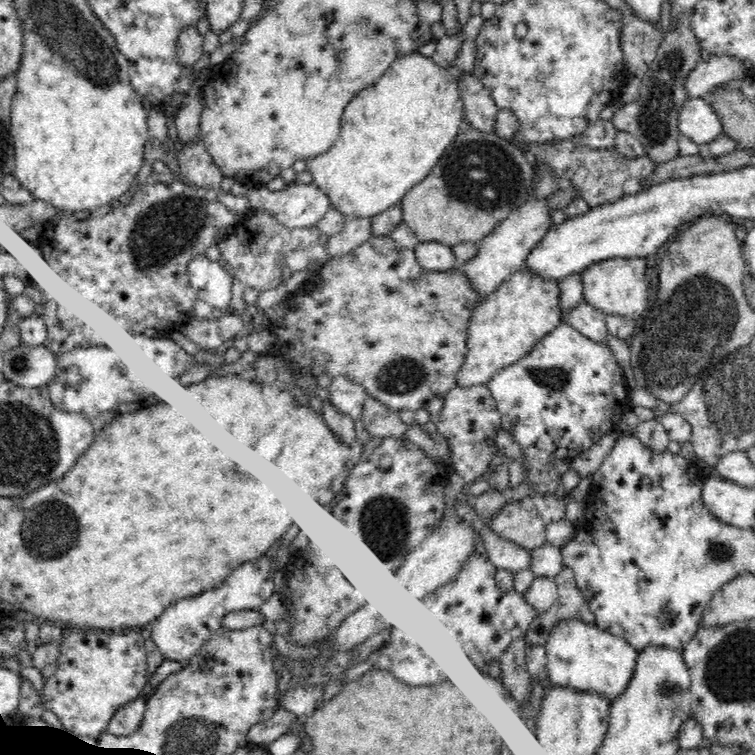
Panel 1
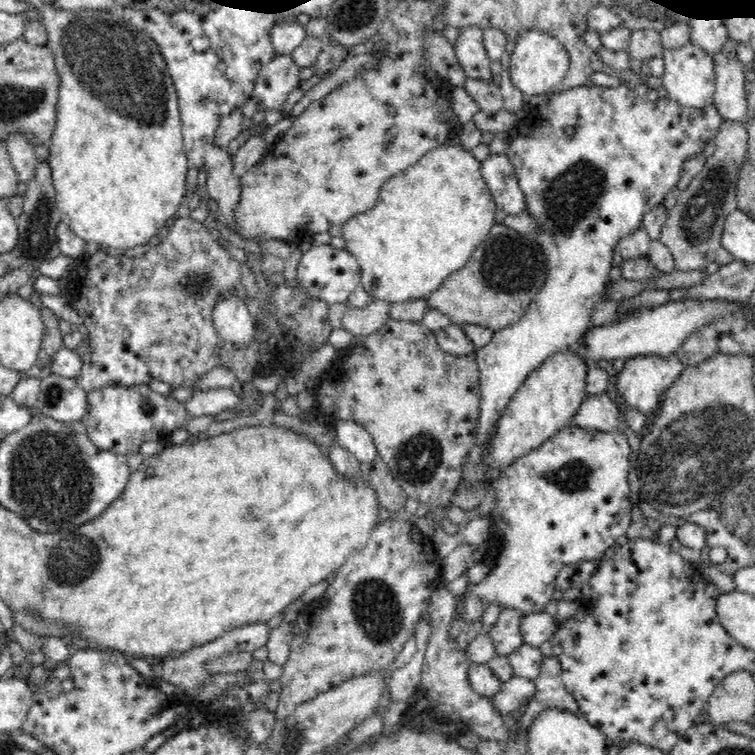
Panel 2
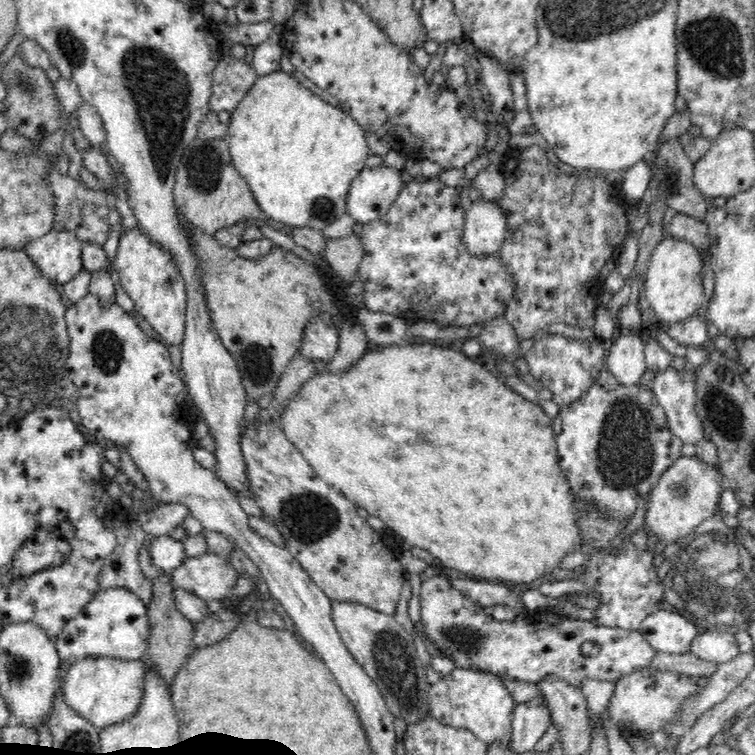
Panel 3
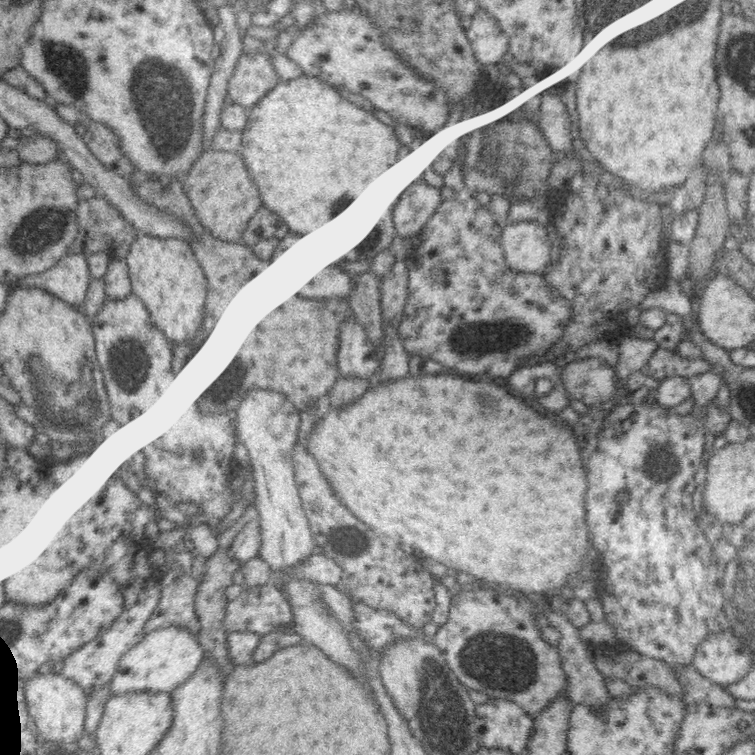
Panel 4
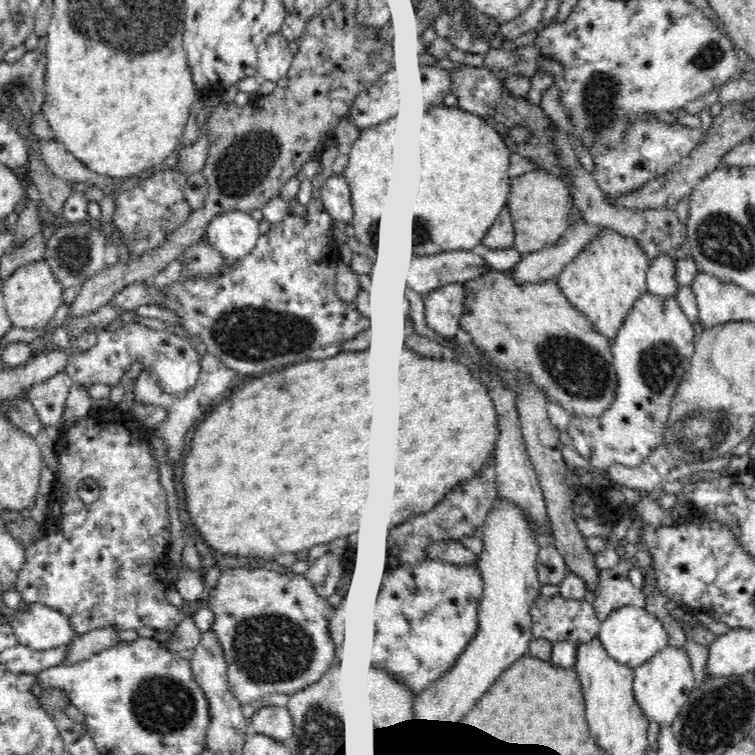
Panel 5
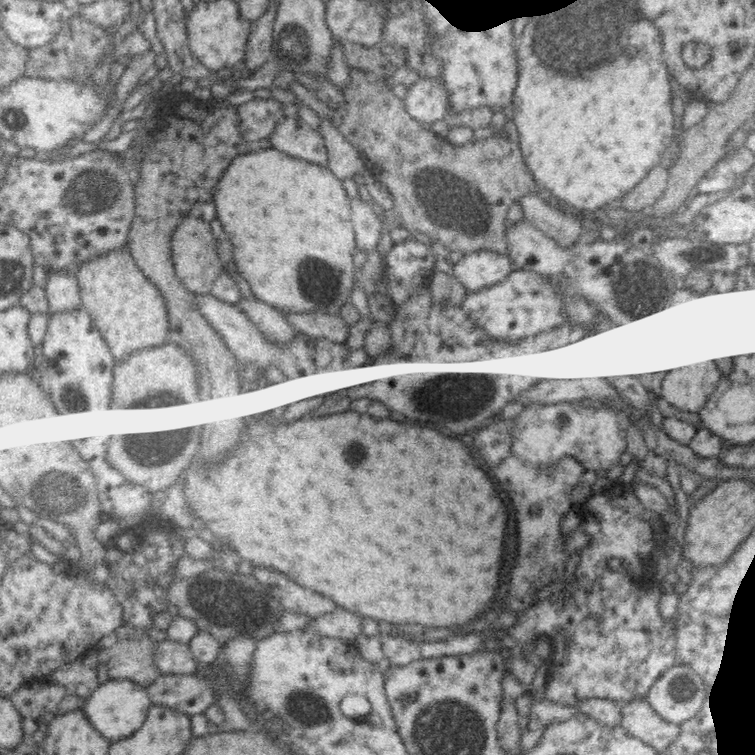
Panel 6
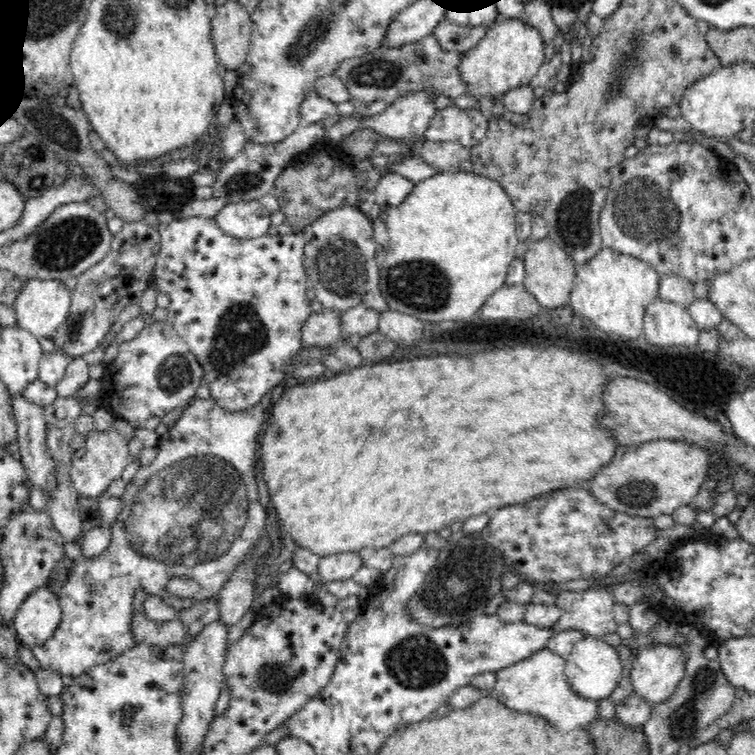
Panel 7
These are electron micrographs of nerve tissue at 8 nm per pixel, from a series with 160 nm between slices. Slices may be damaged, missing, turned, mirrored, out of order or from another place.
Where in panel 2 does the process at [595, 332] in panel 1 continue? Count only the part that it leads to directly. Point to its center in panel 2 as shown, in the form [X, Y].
[600, 413]

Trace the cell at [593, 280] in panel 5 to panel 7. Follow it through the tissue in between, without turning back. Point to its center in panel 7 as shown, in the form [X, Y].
[612, 290]

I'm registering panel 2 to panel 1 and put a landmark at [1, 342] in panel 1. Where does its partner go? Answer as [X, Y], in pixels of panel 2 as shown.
[37, 367]

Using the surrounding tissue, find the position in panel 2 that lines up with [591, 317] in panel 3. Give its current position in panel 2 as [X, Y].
[104, 373]

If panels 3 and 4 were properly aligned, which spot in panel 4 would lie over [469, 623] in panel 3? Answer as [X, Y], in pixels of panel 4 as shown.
[511, 645]

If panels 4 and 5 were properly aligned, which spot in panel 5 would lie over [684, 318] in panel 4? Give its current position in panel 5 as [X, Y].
[77, 297]

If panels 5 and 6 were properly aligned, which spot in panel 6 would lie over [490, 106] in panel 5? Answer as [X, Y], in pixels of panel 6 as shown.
[224, 144]

